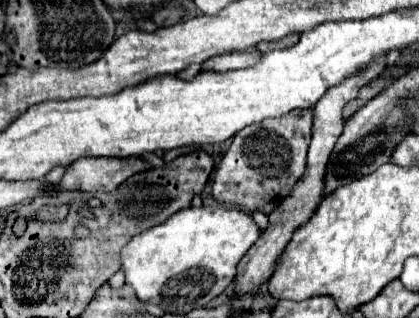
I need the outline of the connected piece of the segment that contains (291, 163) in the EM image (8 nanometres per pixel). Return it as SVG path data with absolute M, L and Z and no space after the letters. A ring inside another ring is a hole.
M293 110L281 118L267 118L235 134L213 180L213 196L221 204L239 206L247 212L261 210L271 214L273 208L291 192L307 166L307 148L311 142L313 110Z

